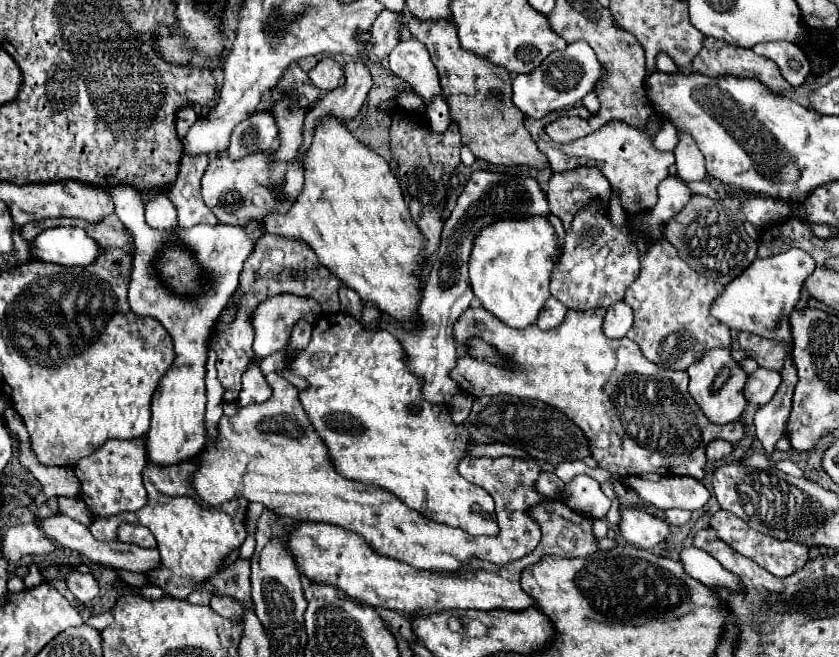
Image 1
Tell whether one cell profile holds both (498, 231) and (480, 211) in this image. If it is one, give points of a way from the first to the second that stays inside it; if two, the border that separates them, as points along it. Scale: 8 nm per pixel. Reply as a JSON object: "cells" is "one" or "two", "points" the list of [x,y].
{"cells":"two","points":[[474,296],[470,283],[468,263],[478,233],[482,232],[493,222],[530,217],[545,217],[547,219]]}

